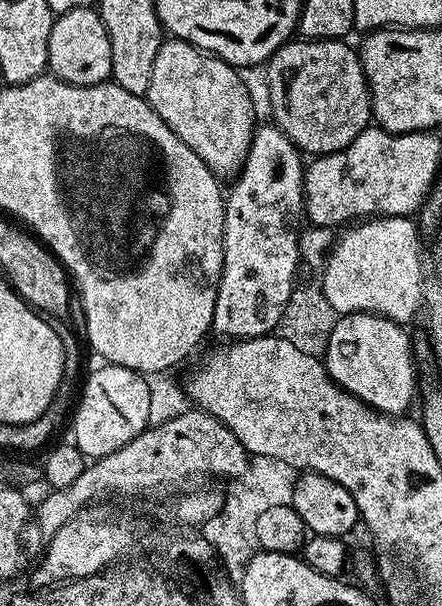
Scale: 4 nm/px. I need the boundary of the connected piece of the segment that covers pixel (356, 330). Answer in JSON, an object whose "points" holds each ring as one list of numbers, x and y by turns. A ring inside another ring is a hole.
{"points":[[348,313,340,316,329,336,325,354,327,374,349,395,361,399,371,409,388,415,403,415,417,401,417,362,413,348,413,337,406,333,402,324,375,313]]}

